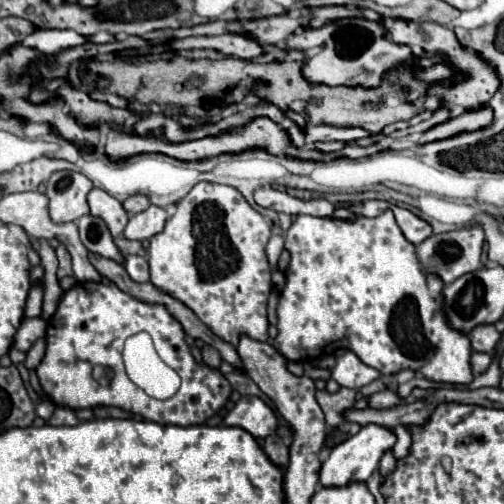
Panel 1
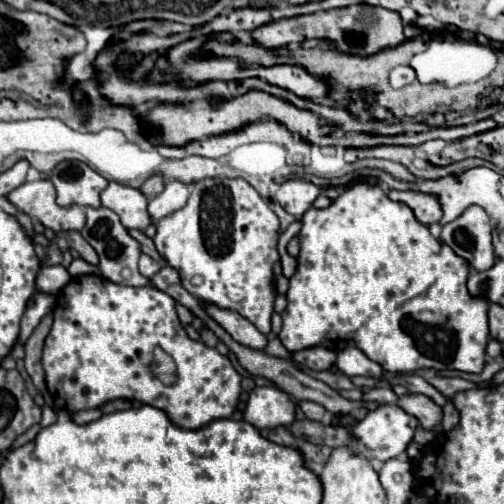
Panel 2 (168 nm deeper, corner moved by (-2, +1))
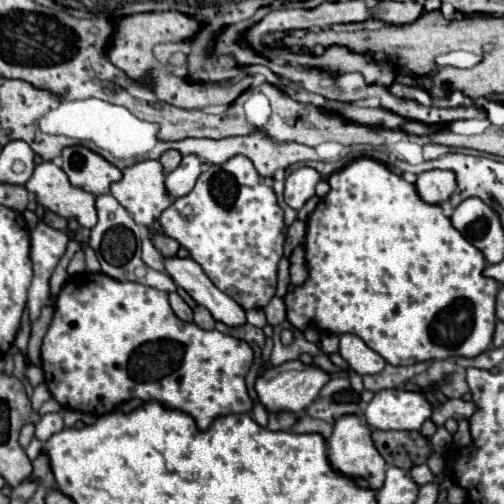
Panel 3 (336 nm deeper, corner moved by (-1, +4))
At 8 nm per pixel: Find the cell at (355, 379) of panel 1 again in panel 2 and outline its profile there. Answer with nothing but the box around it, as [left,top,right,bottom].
[335,346,383,376]

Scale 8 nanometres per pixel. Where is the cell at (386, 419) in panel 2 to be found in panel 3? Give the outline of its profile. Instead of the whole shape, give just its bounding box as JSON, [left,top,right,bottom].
[364,389,432,431]

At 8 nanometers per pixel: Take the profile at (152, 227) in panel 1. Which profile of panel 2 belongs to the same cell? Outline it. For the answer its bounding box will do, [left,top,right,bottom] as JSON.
[149,180,191,220]

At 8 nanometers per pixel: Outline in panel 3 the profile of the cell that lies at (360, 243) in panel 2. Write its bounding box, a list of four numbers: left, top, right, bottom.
[284,157,500,365]

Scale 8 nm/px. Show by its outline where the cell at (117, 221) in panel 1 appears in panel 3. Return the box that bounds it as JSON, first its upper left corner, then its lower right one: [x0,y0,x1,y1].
[110,161,172,227]

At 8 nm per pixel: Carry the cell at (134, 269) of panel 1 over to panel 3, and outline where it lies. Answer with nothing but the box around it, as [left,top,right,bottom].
[142,239,164,271]

